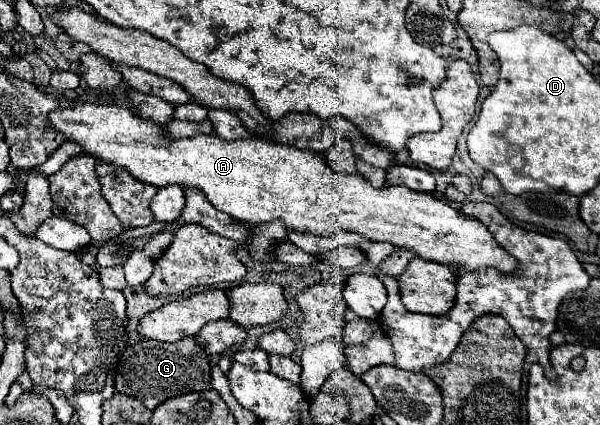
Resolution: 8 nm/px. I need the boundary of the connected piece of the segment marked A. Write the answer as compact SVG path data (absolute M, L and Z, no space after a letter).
M84 101L72 103L70 107L60 107L50 111L50 125L58 129L66 137L80 145L88 155L106 165L116 165L120 169L130 171L134 179L144 181L148 185L166 187L196 187L202 189L206 199L222 213L238 219L246 225L262 225L266 221L284 221L288 231L302 231L316 237L330 237L338 229L358 233L374 243L390 243L400 249L410 249L418 257L426 261L436 261L454 269L478 271L486 267L494 267L500 273L516 273L518 259L508 255L498 243L494 243L492 233L474 217L466 217L460 209L442 201L434 193L418 193L404 187L382 187L374 189L360 173L356 175L340 175L324 165L324 155L314 151L302 151L296 147L270 143L264 139L238 139L226 141L218 135L196 135L190 139L172 139L162 133L162 125L154 125L154 121L140 119L134 109L116 103L100 103L100 101Z

